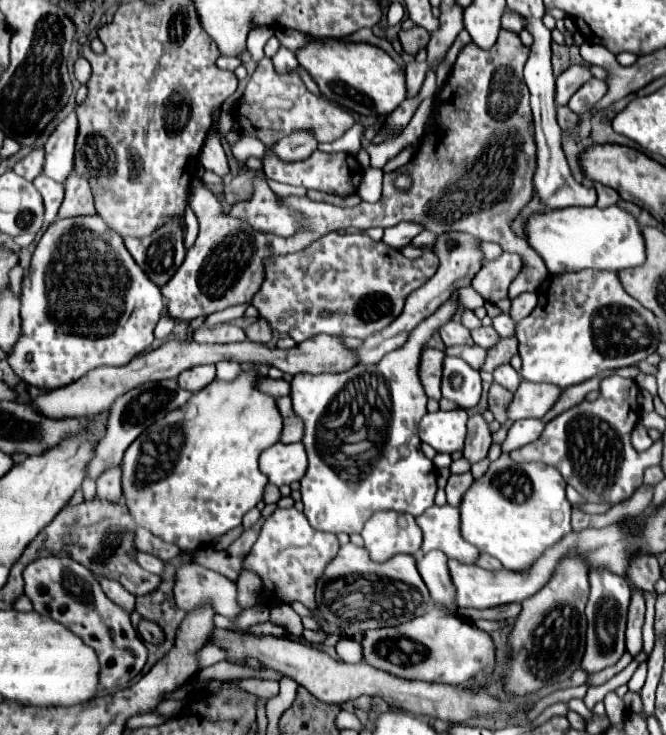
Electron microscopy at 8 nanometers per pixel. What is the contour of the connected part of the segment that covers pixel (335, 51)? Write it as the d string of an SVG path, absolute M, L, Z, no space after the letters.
M311 39L305 47L297 49L299 67L305 69L311 79L319 85L321 95L349 111L361 115L381 115L393 113L405 99L405 73L399 65L381 49L369 43L351 43L341 39Z

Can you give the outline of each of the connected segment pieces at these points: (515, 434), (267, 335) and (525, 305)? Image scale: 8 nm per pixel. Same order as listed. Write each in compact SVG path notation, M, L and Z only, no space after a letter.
M523 419L523 421L515 421L507 433L507 439L503 441L503 451L511 453L513 449L519 449L535 439L539 439L541 431L545 429L545 425L539 419Z
M259 317L255 323L251 323L245 329L245 333L247 333L247 339L255 341L255 343L269 343L271 341L271 327L263 317Z
M524 292L523 295L517 295L515 299L511 301L510 315L515 321L527 317L537 305L537 293L536 292Z

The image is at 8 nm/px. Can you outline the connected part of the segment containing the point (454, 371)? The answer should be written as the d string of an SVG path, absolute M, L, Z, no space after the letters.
M447 357L443 365L443 397L461 409L473 409L481 397L479 371L471 369L459 357Z

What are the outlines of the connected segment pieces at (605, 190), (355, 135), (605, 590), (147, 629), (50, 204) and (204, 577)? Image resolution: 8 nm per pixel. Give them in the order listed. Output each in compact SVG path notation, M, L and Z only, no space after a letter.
M587 183L587 185L591 185L591 187L595 187L597 189L597 195L599 195L599 201L597 201L597 207L601 207L601 209L605 209L605 207L611 207L611 205L615 205L621 197L611 189L611 187L603 187L601 183Z
M355 123L341 139L337 139L337 141L333 141L333 143L319 143L319 149L321 149L321 151L327 151L327 153L345 151L345 153L357 155L359 149L361 149L361 133L363 133L363 125Z
M593 569L589 573L589 585L591 585L591 593L585 607L587 647L581 661L581 669L587 675L593 675L603 671L605 667L615 665L625 653L625 623L627 623L627 607L631 601L631 591L623 577L619 579L617 575L605 569Z
M143 619L141 623L139 623L139 635L141 635L141 639L143 641L149 641L149 643L155 643L155 645L159 645L163 639L165 639L165 633L163 633L163 629L157 625L157 623L153 623L153 621L147 621L147 619Z
M39 175L33 179L33 185L39 189L39 193L43 195L43 203L45 203L45 225L53 223L57 219L57 211L61 207L63 195L65 195L65 185L47 177L47 175Z
M195 561L181 563L175 573L175 605L191 611L203 601L213 601L217 613L233 619L239 613L235 582L211 569L199 567Z

